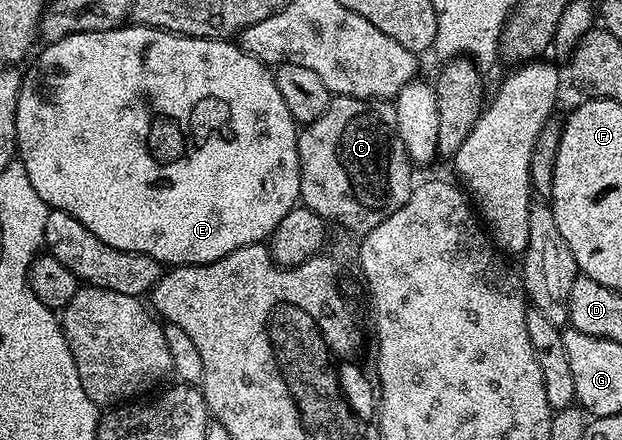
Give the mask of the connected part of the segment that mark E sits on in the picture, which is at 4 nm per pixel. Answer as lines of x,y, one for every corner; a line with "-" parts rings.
129,23
127,26
121,26
114,30
70,34
58,42
41,47
41,49
40,57
36,61
34,61
35,59
31,61
31,64
33,63
32,69
23,73
24,81
18,94
18,142
16,143
18,160
19,163
26,166
26,174
30,186
34,186
34,194
38,198
42,198
42,202
46,202
49,209
65,212
74,218
78,218
78,222
82,222
82,226
86,226
86,230
90,230
90,234
98,234
98,238
102,238
102,242
106,242
106,246
114,246
123,252
146,254
158,261
161,266
209,264
210,262
218,262
218,258
226,258
226,254
230,254
242,246
267,241
271,237
272,231
278,226
278,222
282,222
282,218
286,218
286,214
290,214
290,210
297,207
300,200
298,125
295,118
290,114
290,109
287,108
285,100
282,99
282,93
276,85
273,69
269,65
263,64
258,58
254,58
249,52
245,52
239,43
229,42
228,40
207,40
206,38
194,38
193,36
179,36
173,32
163,32
157,28
147,28
141,24

